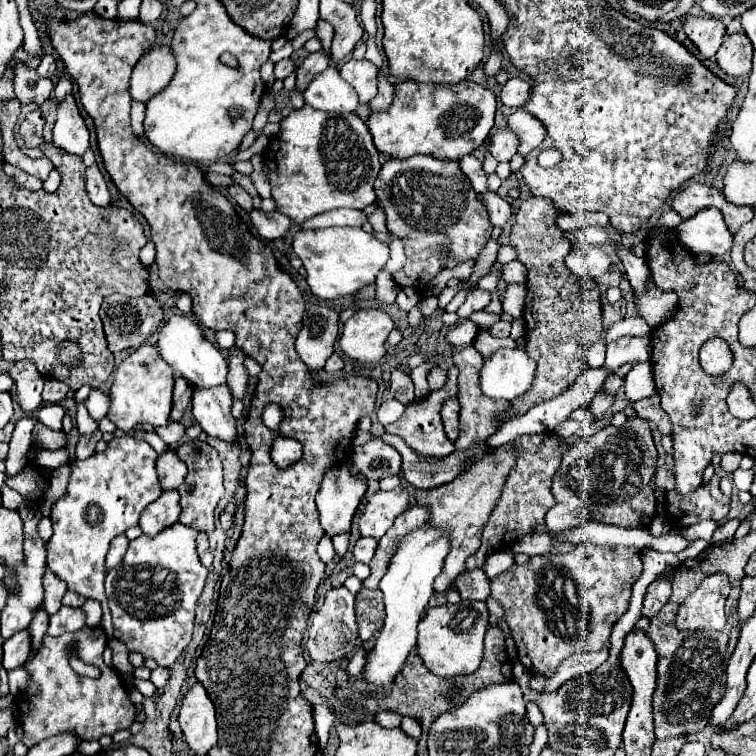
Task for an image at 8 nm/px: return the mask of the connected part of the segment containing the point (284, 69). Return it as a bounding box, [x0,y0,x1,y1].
[275,58,297,78]

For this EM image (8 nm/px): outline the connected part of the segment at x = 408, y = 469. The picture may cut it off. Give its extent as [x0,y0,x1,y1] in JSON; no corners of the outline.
[375,434,465,490]

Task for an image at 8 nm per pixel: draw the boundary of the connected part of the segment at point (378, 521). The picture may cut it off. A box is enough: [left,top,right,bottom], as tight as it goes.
[359,488,409,538]

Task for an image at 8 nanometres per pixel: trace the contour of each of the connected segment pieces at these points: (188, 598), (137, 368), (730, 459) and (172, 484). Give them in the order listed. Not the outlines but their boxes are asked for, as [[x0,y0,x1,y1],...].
[[105,524,207,668],[107,344,173,432],[721,454,741,474],[157,450,187,492]]

